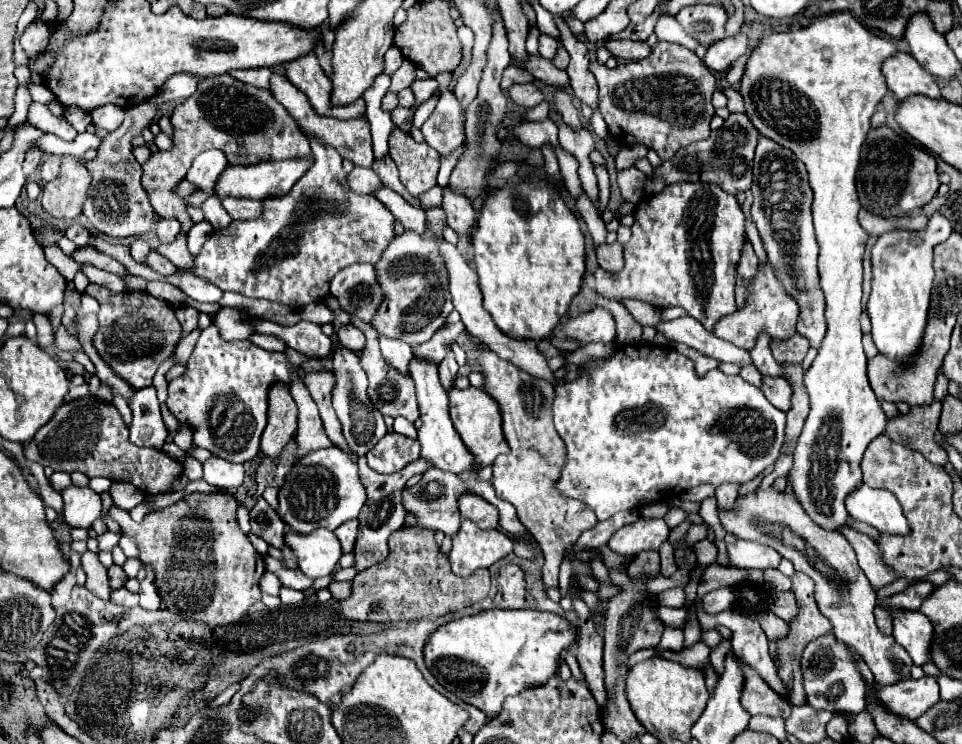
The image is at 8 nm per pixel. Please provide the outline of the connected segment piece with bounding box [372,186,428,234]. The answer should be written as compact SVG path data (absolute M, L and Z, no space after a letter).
M380 186L378 190L372 192L374 198L378 198L392 214L398 222L404 224L406 230L416 230L420 234L424 234L428 230L428 222L426 222L426 212L418 206L408 204L398 192L394 192L388 186Z

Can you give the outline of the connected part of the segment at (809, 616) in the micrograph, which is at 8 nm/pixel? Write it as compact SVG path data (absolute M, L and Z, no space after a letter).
M794 572L792 576L792 592L796 594L796 600L798 600L798 614L788 620L788 636L786 638L778 638L774 640L776 644L776 670L778 670L778 676L780 680L784 680L786 688L788 688L788 700L790 704L794 706L802 706L806 704L806 692L802 688L802 672L800 672L800 654L804 652L806 644L816 640L818 636L826 636L826 634L832 634L832 624L828 624L826 616L822 616L822 612L818 610L818 604L816 604L816 598L814 598L814 584L812 584L812 578L808 578L806 574L802 572Z

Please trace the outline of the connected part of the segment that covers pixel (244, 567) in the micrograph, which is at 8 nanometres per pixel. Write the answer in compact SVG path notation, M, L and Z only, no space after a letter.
M228 492L216 494L190 494L182 502L168 506L158 512L148 512L142 522L134 522L128 510L116 508L114 504L104 516L116 520L126 536L130 536L140 550L140 560L152 566L156 574L156 588L162 598L162 606L184 620L200 620L208 628L220 628L238 622L248 608L260 600L258 580L266 572L264 558L254 550L248 536L236 524L236 500Z

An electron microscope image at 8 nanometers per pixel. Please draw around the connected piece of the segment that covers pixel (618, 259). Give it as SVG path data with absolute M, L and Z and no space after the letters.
M618 242L614 244L604 244L596 248L596 256L598 256L598 264L600 268L604 268L610 274L618 274L624 268L624 260L622 260L622 246Z

